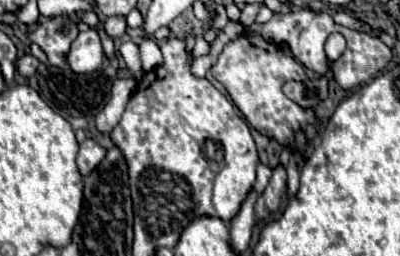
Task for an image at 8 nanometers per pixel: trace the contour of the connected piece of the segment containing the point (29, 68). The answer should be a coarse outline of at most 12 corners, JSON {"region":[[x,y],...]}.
{"region":[[31,54],[17,60],[17,74],[31,78],[39,60]]}

